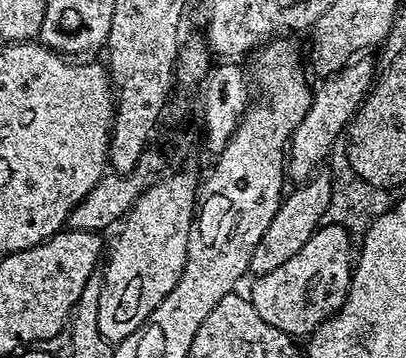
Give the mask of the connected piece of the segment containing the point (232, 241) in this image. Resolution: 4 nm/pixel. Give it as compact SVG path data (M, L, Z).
M281 36L279 38L273 38L264 43L251 55L250 61L252 61L252 76L250 72L250 82L256 85L256 103L249 105L244 111L244 115L241 116L240 122L236 125L236 130L230 136L228 143L224 145L220 151L215 155L216 163L212 166L212 171L208 174L208 179L203 179L202 189L198 194L198 209L196 217L190 228L190 236L188 237L188 247L186 248L186 267L191 269L184 269L182 272L183 278L188 278L188 290L192 290L192 294L196 294L196 298L200 298L200 310L204 310L204 314L210 316L210 312L214 312L214 308L218 308L218 300L222 300L222 296L233 293L237 289L236 286L240 282L240 277L243 274L249 273L248 265L252 261L252 257L255 256L255 250L258 248L258 240L262 240L262 236L266 236L266 228L270 228L270 220L274 220L274 216L278 212L280 203L285 197L286 189L284 190L284 184L286 185L285 175L285 159L286 151L289 147L289 142L292 139L292 134L302 124L303 118L306 116L308 109L311 106L312 97L314 95L313 87L308 87L308 78L304 75L304 66L300 63L300 50L292 43L293 39L288 36Z

